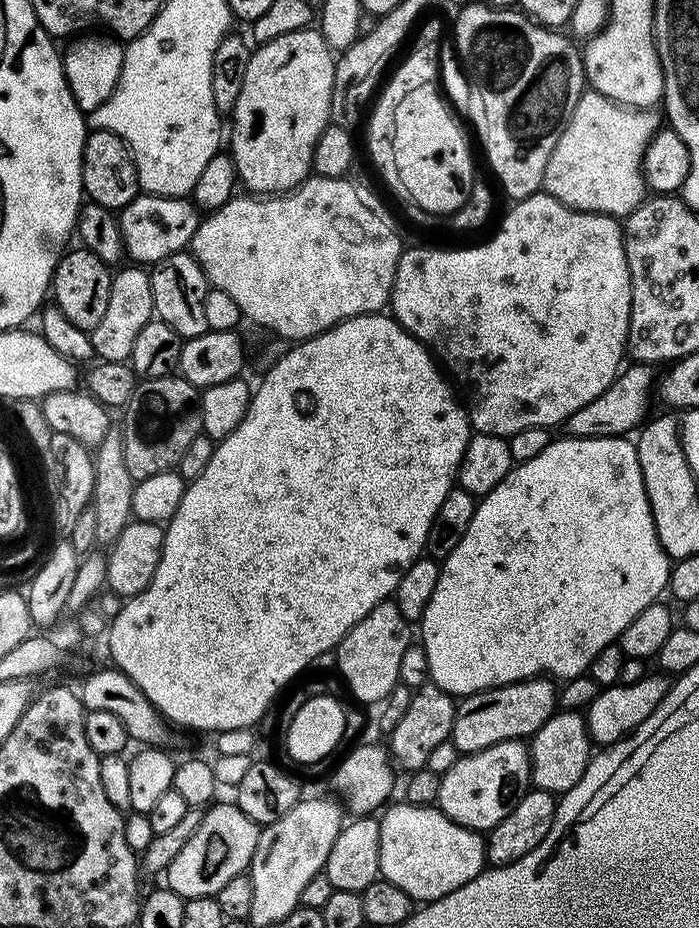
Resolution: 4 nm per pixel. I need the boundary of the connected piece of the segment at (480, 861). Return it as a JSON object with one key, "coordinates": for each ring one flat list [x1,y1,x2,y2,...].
{"coordinates":[[407,802,393,803,383,809,379,817,380,825,380,876,385,880,394,882,414,902,431,902,442,898,446,894,454,894,458,886,466,886,483,872,486,867,486,840,479,831,471,828,463,828,461,824,456,824,448,815,441,812,439,807,414,806]]}

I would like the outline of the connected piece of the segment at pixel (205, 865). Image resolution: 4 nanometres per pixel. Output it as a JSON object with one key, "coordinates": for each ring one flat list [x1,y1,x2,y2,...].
{"coordinates":[[216,802,205,811,194,838,182,846,178,858,166,869,167,887,180,898,193,900,199,896,215,896,218,890,230,882,230,878,243,876,249,871,252,855,258,846,261,825,255,824,235,803]]}

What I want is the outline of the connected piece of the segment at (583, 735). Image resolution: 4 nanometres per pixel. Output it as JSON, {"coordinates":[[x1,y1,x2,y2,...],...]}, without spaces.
{"coordinates":[[557,711,555,715,530,737,532,754,532,784,539,791,563,794,571,790,582,778,588,761,594,755,592,737,588,734,588,721,580,712]]}

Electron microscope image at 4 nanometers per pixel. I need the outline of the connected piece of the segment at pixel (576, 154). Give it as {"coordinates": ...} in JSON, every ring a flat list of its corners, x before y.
{"coordinates":[[586,90,578,98,568,125,559,129,556,144,551,145,543,191,579,212,627,218,646,199,644,152,658,131,656,114,643,108,628,108]]}

